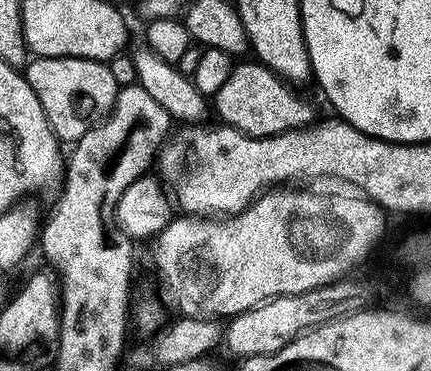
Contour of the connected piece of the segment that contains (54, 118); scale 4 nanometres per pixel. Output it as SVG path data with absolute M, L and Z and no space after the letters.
M32 57L25 66L25 77L29 88L37 92L37 100L41 100L41 108L45 108L45 116L53 128L56 138L63 144L74 144L85 132L89 132L110 114L115 106L115 97L121 87L113 78L108 63L89 60L88 58L40 58Z

